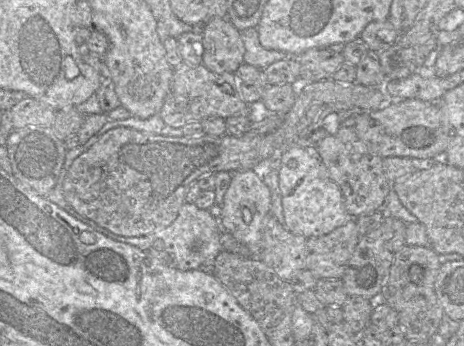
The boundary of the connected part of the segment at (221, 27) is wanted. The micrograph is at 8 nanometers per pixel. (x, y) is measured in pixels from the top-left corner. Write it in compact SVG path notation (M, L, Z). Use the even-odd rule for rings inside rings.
M214 17L208 21L201 35L202 65L210 71L217 74L234 73L244 63L242 32L226 18Z

